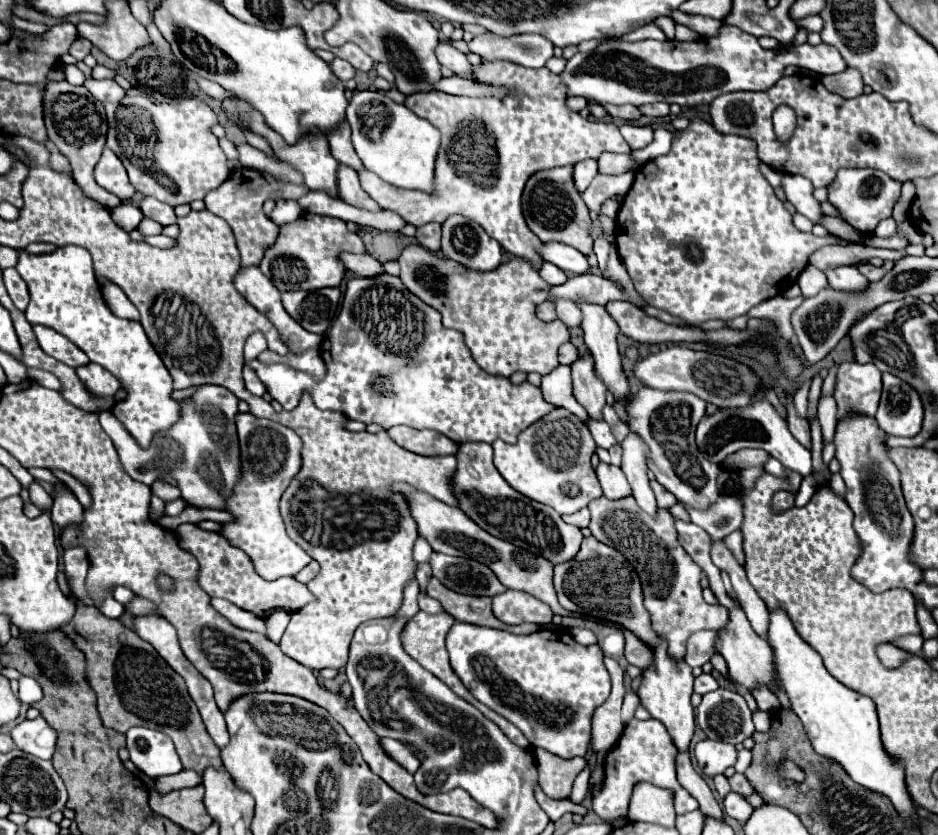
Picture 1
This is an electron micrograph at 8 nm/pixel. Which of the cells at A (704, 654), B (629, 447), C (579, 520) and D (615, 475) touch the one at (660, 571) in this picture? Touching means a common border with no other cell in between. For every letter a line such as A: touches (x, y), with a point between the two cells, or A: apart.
A: touches (694, 633)
B: touches (643, 510)
C: touches (590, 516)
D: touches (615, 499)

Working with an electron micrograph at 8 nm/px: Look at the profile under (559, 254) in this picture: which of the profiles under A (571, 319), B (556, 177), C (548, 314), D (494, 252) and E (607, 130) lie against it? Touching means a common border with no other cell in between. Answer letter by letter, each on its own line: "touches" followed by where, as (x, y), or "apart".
A: apart
B: touches (567, 245)
C: apart
D: apart
E: touches (538, 252)

